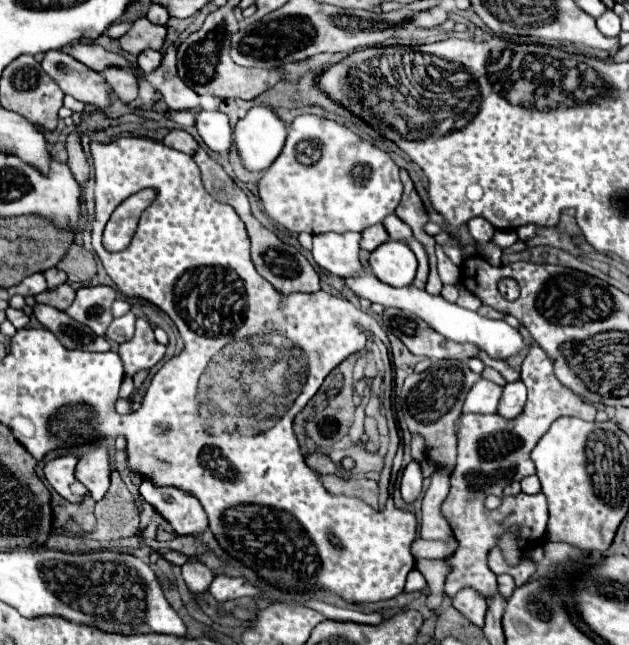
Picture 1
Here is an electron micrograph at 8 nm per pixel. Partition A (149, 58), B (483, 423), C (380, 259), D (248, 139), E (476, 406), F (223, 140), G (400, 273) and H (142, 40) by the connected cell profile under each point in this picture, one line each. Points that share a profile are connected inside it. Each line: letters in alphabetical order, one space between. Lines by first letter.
A
B
C G
D
E
F
H

